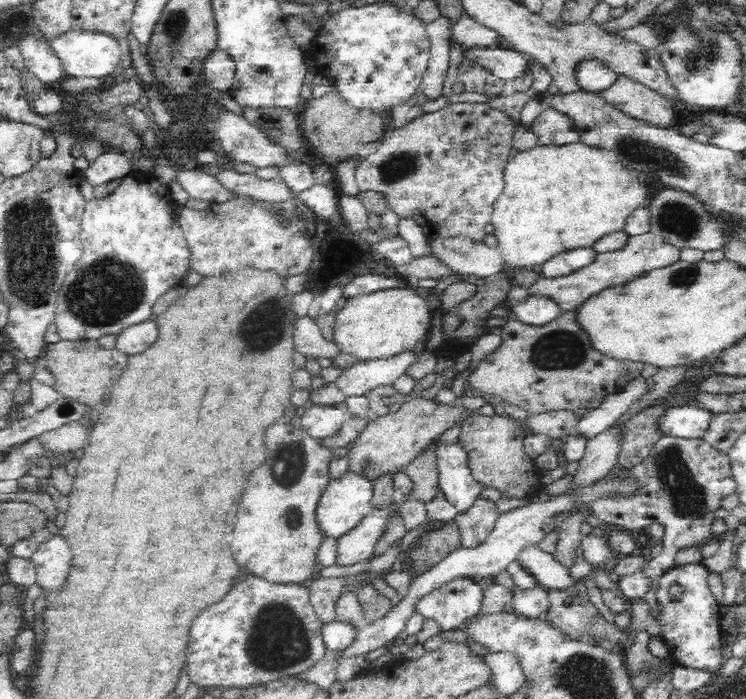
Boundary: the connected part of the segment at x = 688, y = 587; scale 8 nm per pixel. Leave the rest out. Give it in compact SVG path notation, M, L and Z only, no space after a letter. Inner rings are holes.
M686 564L676 566L674 570L668 570L664 578L658 584L656 600L662 606L660 624L664 628L664 642L670 648L670 656L676 660L682 668L696 668L696 670L710 670L716 672L722 664L722 634L720 634L720 618L722 610L716 598L710 592L708 586L710 570L704 564ZM672 584L678 584L684 588L684 592L678 598L670 596Z

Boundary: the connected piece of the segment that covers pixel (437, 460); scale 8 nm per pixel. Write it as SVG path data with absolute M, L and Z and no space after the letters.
M460 444L438 446L434 450L434 468L438 474L438 486L460 514L466 512L486 488L474 478L468 452Z

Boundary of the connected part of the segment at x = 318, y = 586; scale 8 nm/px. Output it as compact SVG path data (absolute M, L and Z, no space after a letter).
M316 578L314 582L310 582L310 602L312 602L312 608L314 608L314 614L324 622L332 622L336 620L336 600L342 592L342 586L340 586L340 580L342 578Z

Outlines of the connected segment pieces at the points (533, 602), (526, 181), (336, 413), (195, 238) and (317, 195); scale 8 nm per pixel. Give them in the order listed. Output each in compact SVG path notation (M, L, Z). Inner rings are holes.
M512 588L512 600L510 600L510 610L528 618L538 618L546 616L550 602L548 602L548 592L544 588L530 588L530 590L520 590Z
M584 142L562 146L538 144L520 152L512 152L502 176L504 190L492 204L490 224L494 226L494 236L498 240L498 252L504 260L504 266L512 268L540 268L556 254L590 248L598 238L612 232L622 232L626 218L648 202L646 186L634 178L632 170L628 170L612 150L600 150Z
M310 404L310 408L302 414L302 422L300 428L306 430L308 434L312 434L314 438L328 438L332 436L336 430L340 430L340 426L346 422L346 414L340 408L334 408L330 404L322 406L322 404Z
M242 200L212 204L208 210L192 210L184 204L178 222L192 248L192 266L206 278L230 274L242 268L254 268L288 278L306 272L314 260L310 240L300 234L296 226L282 230L270 212L262 208L250 208Z
M316 182L312 188L304 190L296 200L304 202L316 212L316 216L324 220L332 220L334 216L338 216L338 190L324 182Z

